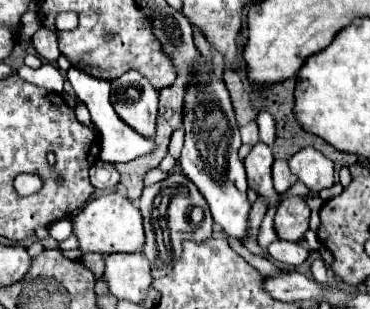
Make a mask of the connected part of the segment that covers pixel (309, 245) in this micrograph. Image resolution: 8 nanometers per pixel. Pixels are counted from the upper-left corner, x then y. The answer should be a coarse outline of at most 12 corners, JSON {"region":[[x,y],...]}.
{"region":[[315,231],[305,243],[273,241],[269,255],[285,265],[301,265],[321,247]]}

